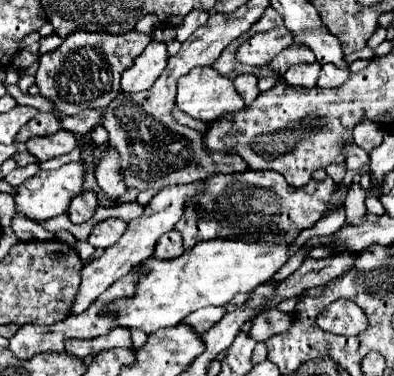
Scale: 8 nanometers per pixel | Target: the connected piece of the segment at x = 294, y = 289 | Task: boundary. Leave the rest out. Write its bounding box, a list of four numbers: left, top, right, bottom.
[268,251,358,307]

